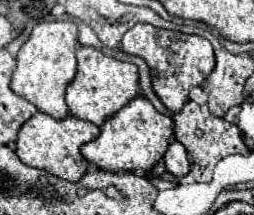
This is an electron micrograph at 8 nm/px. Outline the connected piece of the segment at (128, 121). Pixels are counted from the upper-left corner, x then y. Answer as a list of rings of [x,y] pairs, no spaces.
[[[134,97],[118,113],[108,117],[100,125],[100,137],[82,145],[82,155],[88,163],[106,171],[150,171],[166,153],[174,137],[174,121],[154,109],[154,105],[144,97]]]

